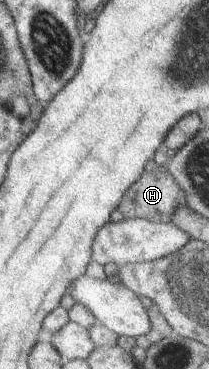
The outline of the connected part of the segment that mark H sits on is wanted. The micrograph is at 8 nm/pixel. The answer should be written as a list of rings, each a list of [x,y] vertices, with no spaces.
[[[149,160],[144,167],[141,177],[125,191],[118,205],[118,210],[125,218],[145,218],[154,222],[169,222],[173,211],[186,203],[186,193],[168,172],[165,166]]]

